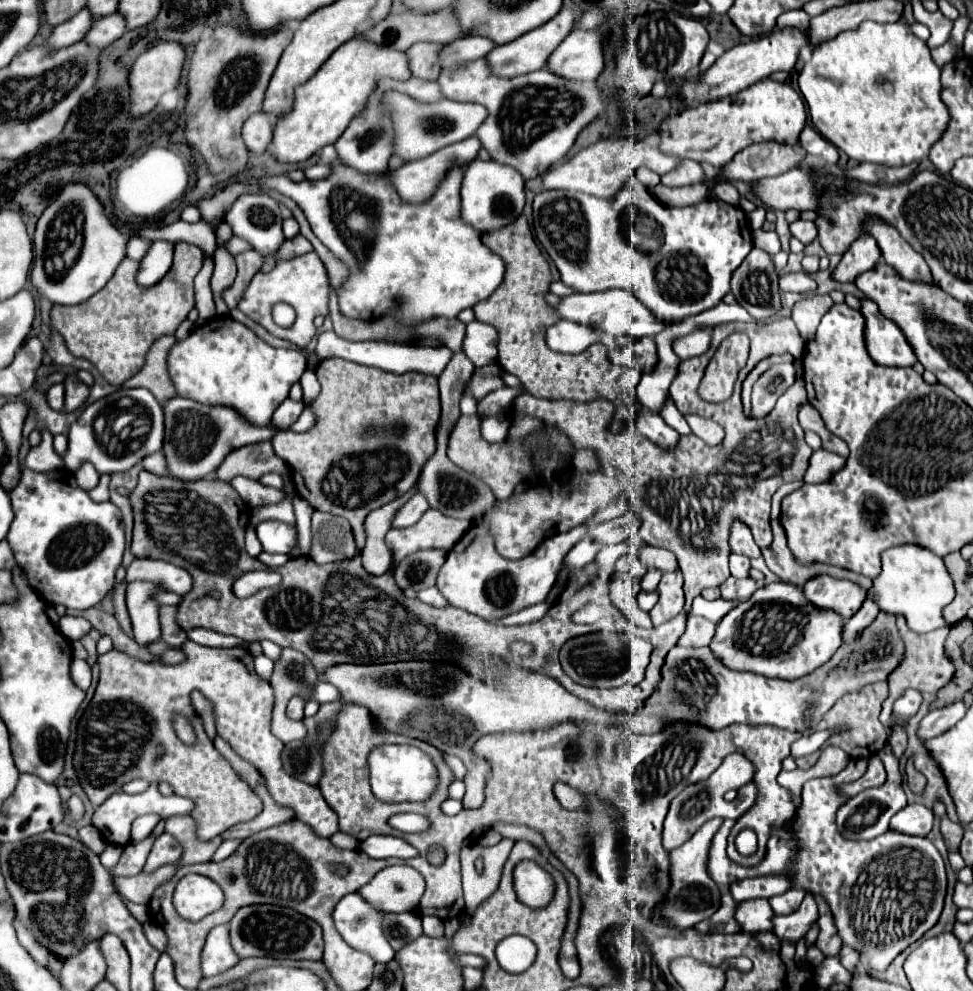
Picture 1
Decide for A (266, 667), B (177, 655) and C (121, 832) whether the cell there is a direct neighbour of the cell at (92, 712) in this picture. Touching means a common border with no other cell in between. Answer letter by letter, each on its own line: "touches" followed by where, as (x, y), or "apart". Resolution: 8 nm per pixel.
A: touches (257, 673)
B: touches (171, 663)
C: touches (108, 797)

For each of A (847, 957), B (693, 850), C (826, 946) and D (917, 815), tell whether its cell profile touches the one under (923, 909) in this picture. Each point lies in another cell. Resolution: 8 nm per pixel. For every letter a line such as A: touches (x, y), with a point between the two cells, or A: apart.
A: touches (855, 950)
B: touches (708, 856)
C: touches (832, 915)
D: touches (907, 834)

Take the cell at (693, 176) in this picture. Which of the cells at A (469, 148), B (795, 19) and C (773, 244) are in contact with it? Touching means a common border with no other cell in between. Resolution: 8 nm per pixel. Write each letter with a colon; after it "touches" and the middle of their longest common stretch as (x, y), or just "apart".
A: apart
B: apart
C: apart

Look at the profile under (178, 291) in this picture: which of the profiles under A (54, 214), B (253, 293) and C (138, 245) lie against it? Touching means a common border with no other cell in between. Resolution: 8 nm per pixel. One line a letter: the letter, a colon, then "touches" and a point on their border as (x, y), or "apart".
A: touches (96, 292)
B: apart
C: touches (133, 259)

